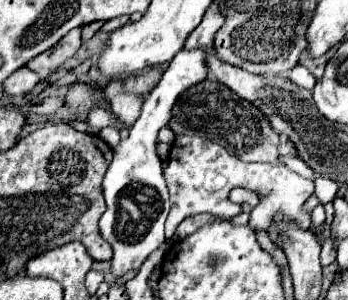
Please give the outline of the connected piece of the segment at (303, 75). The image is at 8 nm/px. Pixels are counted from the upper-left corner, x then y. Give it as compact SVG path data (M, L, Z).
M296 65L296 67L288 73L288 77L290 77L290 81L294 81L296 85L300 85L300 87L304 87L304 89L312 89L314 83L316 83L316 79L310 75L310 71L308 71L306 67L302 67L302 65Z

